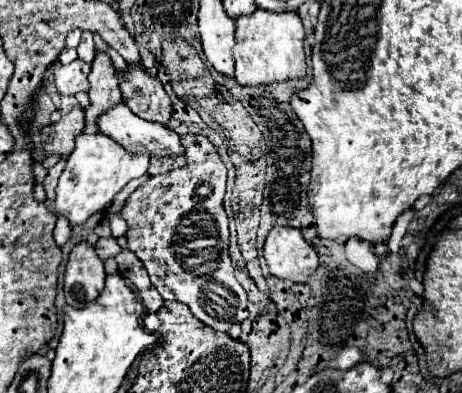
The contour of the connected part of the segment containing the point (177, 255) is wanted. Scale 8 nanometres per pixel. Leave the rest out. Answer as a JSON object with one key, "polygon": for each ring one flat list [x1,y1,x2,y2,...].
{"polygon":[[186,134,182,136,182,144,186,148,186,166,148,178,126,200,122,208,124,220,128,222,126,240,128,248,146,266,154,288,164,300,186,302,200,322,214,330,228,332,232,324,248,318,248,308,246,292,234,278,234,268,228,256,228,216,222,206,226,190,226,166,222,164,216,148,204,136]]}

